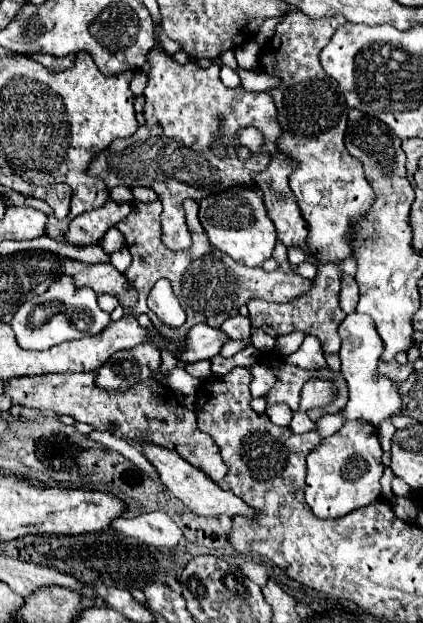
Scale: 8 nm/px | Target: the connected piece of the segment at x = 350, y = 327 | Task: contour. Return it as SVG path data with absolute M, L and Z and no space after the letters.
M353 312L341 322L339 334L341 334L341 340L343 340L341 350L339 350L341 374L345 376L347 386L349 386L349 402L347 402L343 412L327 414L325 422L315 422L317 434L321 438L331 436L333 432L337 432L343 426L345 418L351 418L351 420L353 418L363 418L363 420L371 422L373 426L379 426L379 422L383 418L389 418L389 416L397 414L399 408L401 408L401 396L399 396L397 388L393 386L393 382L387 376L379 374L379 370L377 370L381 354L383 354L383 340L379 338L371 318L367 318L365 314Z

